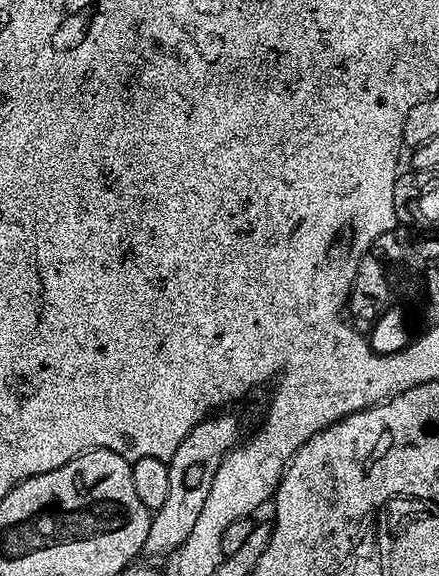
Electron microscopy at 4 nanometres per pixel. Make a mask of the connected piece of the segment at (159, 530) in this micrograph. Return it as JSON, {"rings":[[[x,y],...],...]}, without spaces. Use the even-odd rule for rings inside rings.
{"rings":[[[227,410],[212,414],[202,420],[185,438],[181,446],[173,450],[167,461],[169,470],[169,494],[165,497],[165,506],[154,509],[149,526],[149,538],[143,552],[151,556],[163,556],[166,552],[182,549],[185,541],[191,539],[193,530],[199,525],[201,510],[207,508],[209,490],[213,490],[217,478],[217,466],[227,457],[228,452],[240,443],[239,420],[230,416]]]}

